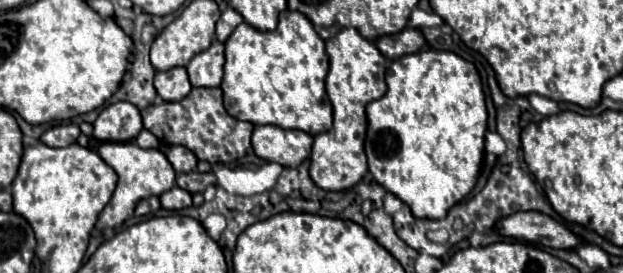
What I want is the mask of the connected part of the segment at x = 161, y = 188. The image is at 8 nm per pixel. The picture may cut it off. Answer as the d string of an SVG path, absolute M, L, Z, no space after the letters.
M102 143L98 153L118 173L116 191L114 191L110 203L100 213L98 223L96 223L96 227L100 231L120 227L134 213L134 207L140 199L146 199L152 195L162 195L164 191L168 191L176 185L176 171L160 149L142 149L136 143Z

